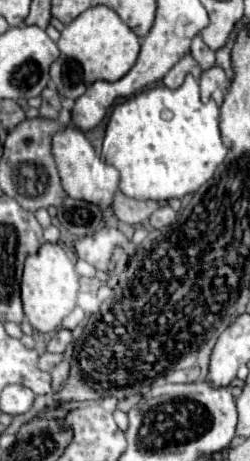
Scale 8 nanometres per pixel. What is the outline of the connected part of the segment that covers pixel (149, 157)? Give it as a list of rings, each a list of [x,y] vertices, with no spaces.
[[[187,75],[183,85],[177,89],[169,89],[165,85],[149,87],[115,105],[103,141],[105,161],[113,165],[121,175],[119,189],[133,199],[167,201],[171,197],[181,199],[189,193],[195,193],[213,177],[215,169],[225,161],[225,155],[227,149],[219,135],[219,107],[213,99],[209,99],[207,103],[201,101],[199,81],[193,75]]]

